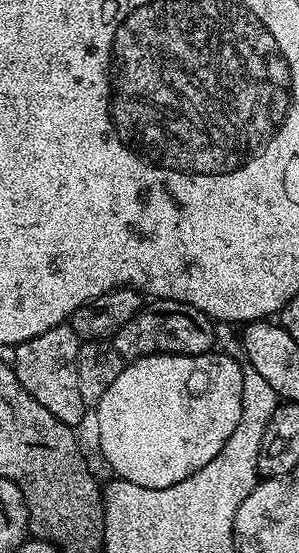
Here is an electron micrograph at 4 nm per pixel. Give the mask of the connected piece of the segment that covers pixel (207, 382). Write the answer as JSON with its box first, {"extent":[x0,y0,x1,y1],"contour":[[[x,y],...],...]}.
{"extent":[95,354,245,489],"contour":[[[217,354],[148,355],[142,359],[126,362],[125,368],[119,373],[119,377],[115,377],[115,382],[108,387],[107,393],[103,393],[101,400],[95,404],[95,411],[97,411],[97,443],[101,446],[102,457],[109,462],[110,469],[114,471],[112,474],[116,478],[126,479],[147,489],[167,489],[171,485],[191,477],[191,473],[203,469],[203,465],[207,465],[207,461],[211,461],[220,453],[223,445],[227,445],[227,437],[231,437],[231,433],[235,433],[243,409],[243,377],[245,371],[242,368],[234,367],[235,363],[231,356]]]}

